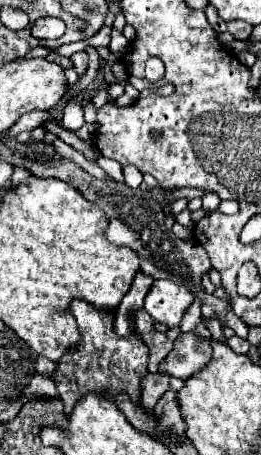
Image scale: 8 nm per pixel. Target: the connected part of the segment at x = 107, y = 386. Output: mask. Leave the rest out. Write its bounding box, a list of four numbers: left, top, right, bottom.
[52,299,148,415]

